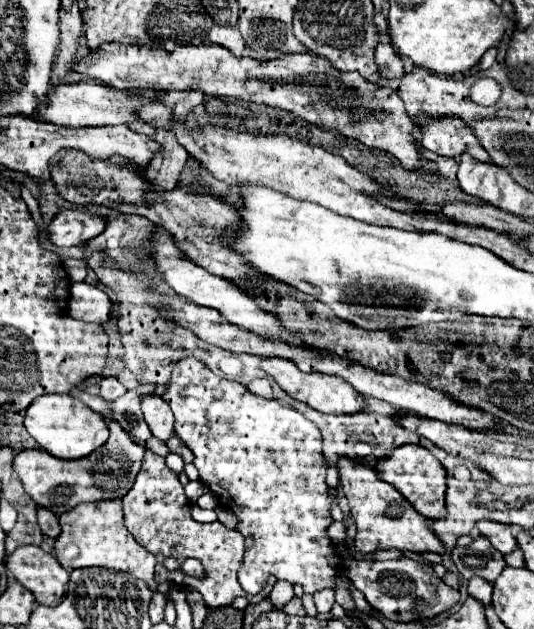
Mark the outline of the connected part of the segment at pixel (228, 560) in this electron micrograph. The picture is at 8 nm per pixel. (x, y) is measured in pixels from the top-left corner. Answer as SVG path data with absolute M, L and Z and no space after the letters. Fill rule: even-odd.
M153 452L145 454L143 466L137 474L133 488L123 496L123 516L125 516L125 526L133 534L135 542L141 544L147 552L151 552L159 562L155 568L157 584L177 582L179 586L195 588L203 596L203 602L209 608L231 606L237 596L245 596L251 604L257 604L269 596L273 584L277 582L277 580L267 580L265 588L257 596L247 596L245 590L241 590L241 584L237 580L237 570L243 562L243 552L245 552L243 536L237 530L225 528L219 521L207 524L195 522L191 518L191 504L183 492L183 484L179 482L177 474L167 468L165 458ZM131 508L135 510L131 512ZM169 556L177 558L179 562L187 558L197 558L205 568L205 576L193 578L183 570L175 570L175 572L165 570L161 562Z

